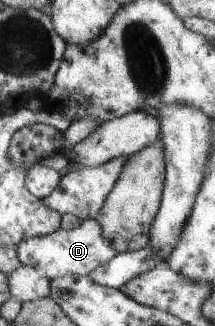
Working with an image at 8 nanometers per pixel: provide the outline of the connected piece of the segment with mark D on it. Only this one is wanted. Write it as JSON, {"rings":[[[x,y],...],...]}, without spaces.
{"rings":[[[87,218],[73,229],[59,228],[49,235],[26,239],[18,245],[16,250],[21,264],[34,267],[50,280],[63,277],[65,274],[87,276],[118,253],[104,238],[103,230],[95,218]]]}

